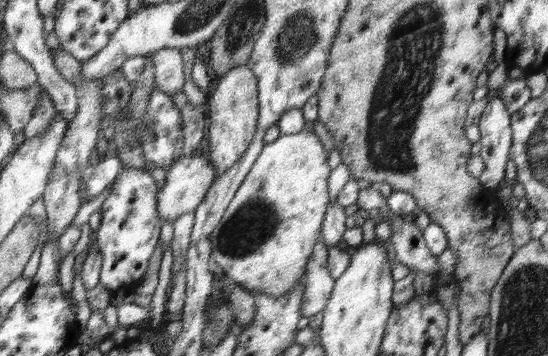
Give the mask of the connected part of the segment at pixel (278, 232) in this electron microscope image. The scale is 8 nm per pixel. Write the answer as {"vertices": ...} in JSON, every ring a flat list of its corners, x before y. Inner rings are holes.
{"vertices":[[303,129,295,134,280,134,277,140,266,144,238,193,231,199,221,222,211,233,213,260,222,266,223,273,253,294,266,292,279,297,293,290,306,274,307,263,313,257,314,246,318,242,319,230,325,222,330,196,327,194,327,180,330,180,327,150,313,131]]}

